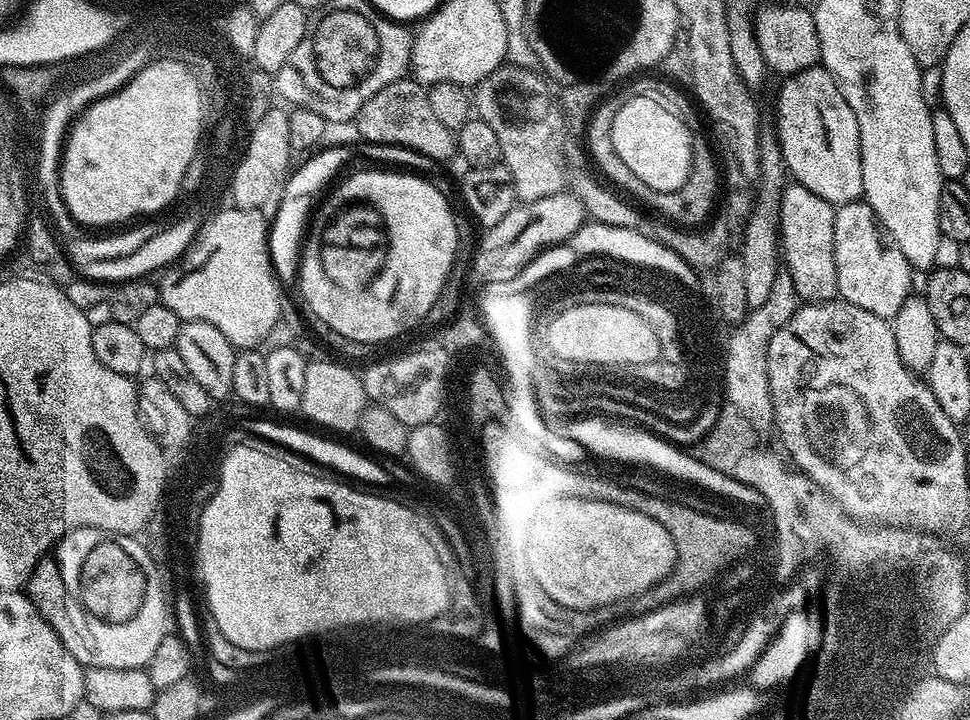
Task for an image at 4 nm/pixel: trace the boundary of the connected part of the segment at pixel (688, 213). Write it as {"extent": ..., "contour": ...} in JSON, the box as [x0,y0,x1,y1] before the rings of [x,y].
{"extent":[586,100,722,230],"contour":[[[606,100],[593,111],[592,119],[588,121],[586,129],[588,152],[592,155],[592,160],[596,163],[597,170],[601,172],[599,175],[605,181],[608,179],[609,182],[607,181],[607,183],[609,185],[617,184],[621,189],[616,188],[621,193],[627,194],[626,192],[629,192],[633,196],[631,199],[637,205],[643,206],[642,204],[645,204],[646,207],[653,208],[658,215],[665,216],[668,220],[673,220],[671,223],[679,226],[681,229],[692,230],[697,226],[703,225],[713,215],[712,207],[715,204],[717,207],[718,193],[722,188],[722,172],[718,167],[718,160],[716,164],[715,158],[712,157],[712,148],[708,145],[707,138],[699,136],[699,134],[693,135],[692,169],[686,178],[686,182],[682,182],[682,186],[678,186],[678,190],[673,192],[659,192],[650,186],[646,186],[646,182],[642,182],[638,178],[638,174],[634,174],[630,170],[630,166],[626,166],[626,162],[622,162],[622,158],[618,158],[618,154],[614,150],[614,138],[612,137],[613,122],[612,104]]]}

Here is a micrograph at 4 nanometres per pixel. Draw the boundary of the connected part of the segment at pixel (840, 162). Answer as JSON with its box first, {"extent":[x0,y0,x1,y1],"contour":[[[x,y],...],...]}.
{"extent":[776,66,864,206],"contour":[[[817,66],[789,76],[781,84],[776,128],[780,131],[778,143],[787,175],[833,206],[859,201],[864,195],[860,127],[836,79]]]}

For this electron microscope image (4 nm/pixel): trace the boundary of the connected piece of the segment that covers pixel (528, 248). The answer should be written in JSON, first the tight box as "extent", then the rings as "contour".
{"extent":[470,190,586,277],"contour":[[[567,190],[555,192],[550,198],[538,198],[538,202],[517,203],[516,207],[506,214],[506,218],[502,218],[502,222],[498,222],[483,233],[484,237],[481,238],[480,245],[476,248],[476,257],[470,264],[471,270],[480,271],[480,276],[509,271],[519,277],[523,273],[524,266],[532,259],[535,261],[541,253],[549,248],[571,241],[575,232],[586,223],[584,210],[586,210],[586,204]]]}

